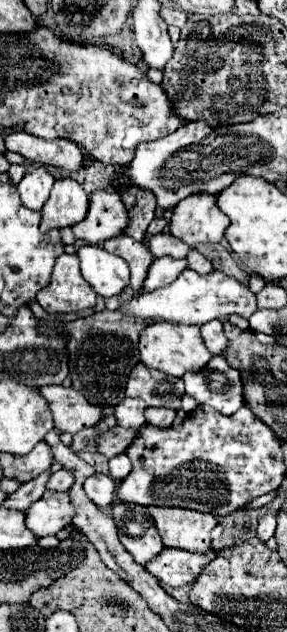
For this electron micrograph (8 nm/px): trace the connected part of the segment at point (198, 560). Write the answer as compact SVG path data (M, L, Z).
M163 548L155 560L151 560L145 568L163 584L169 586L185 586L193 582L209 560L215 560L217 550L209 550L205 554L199 552L181 552L175 548Z

